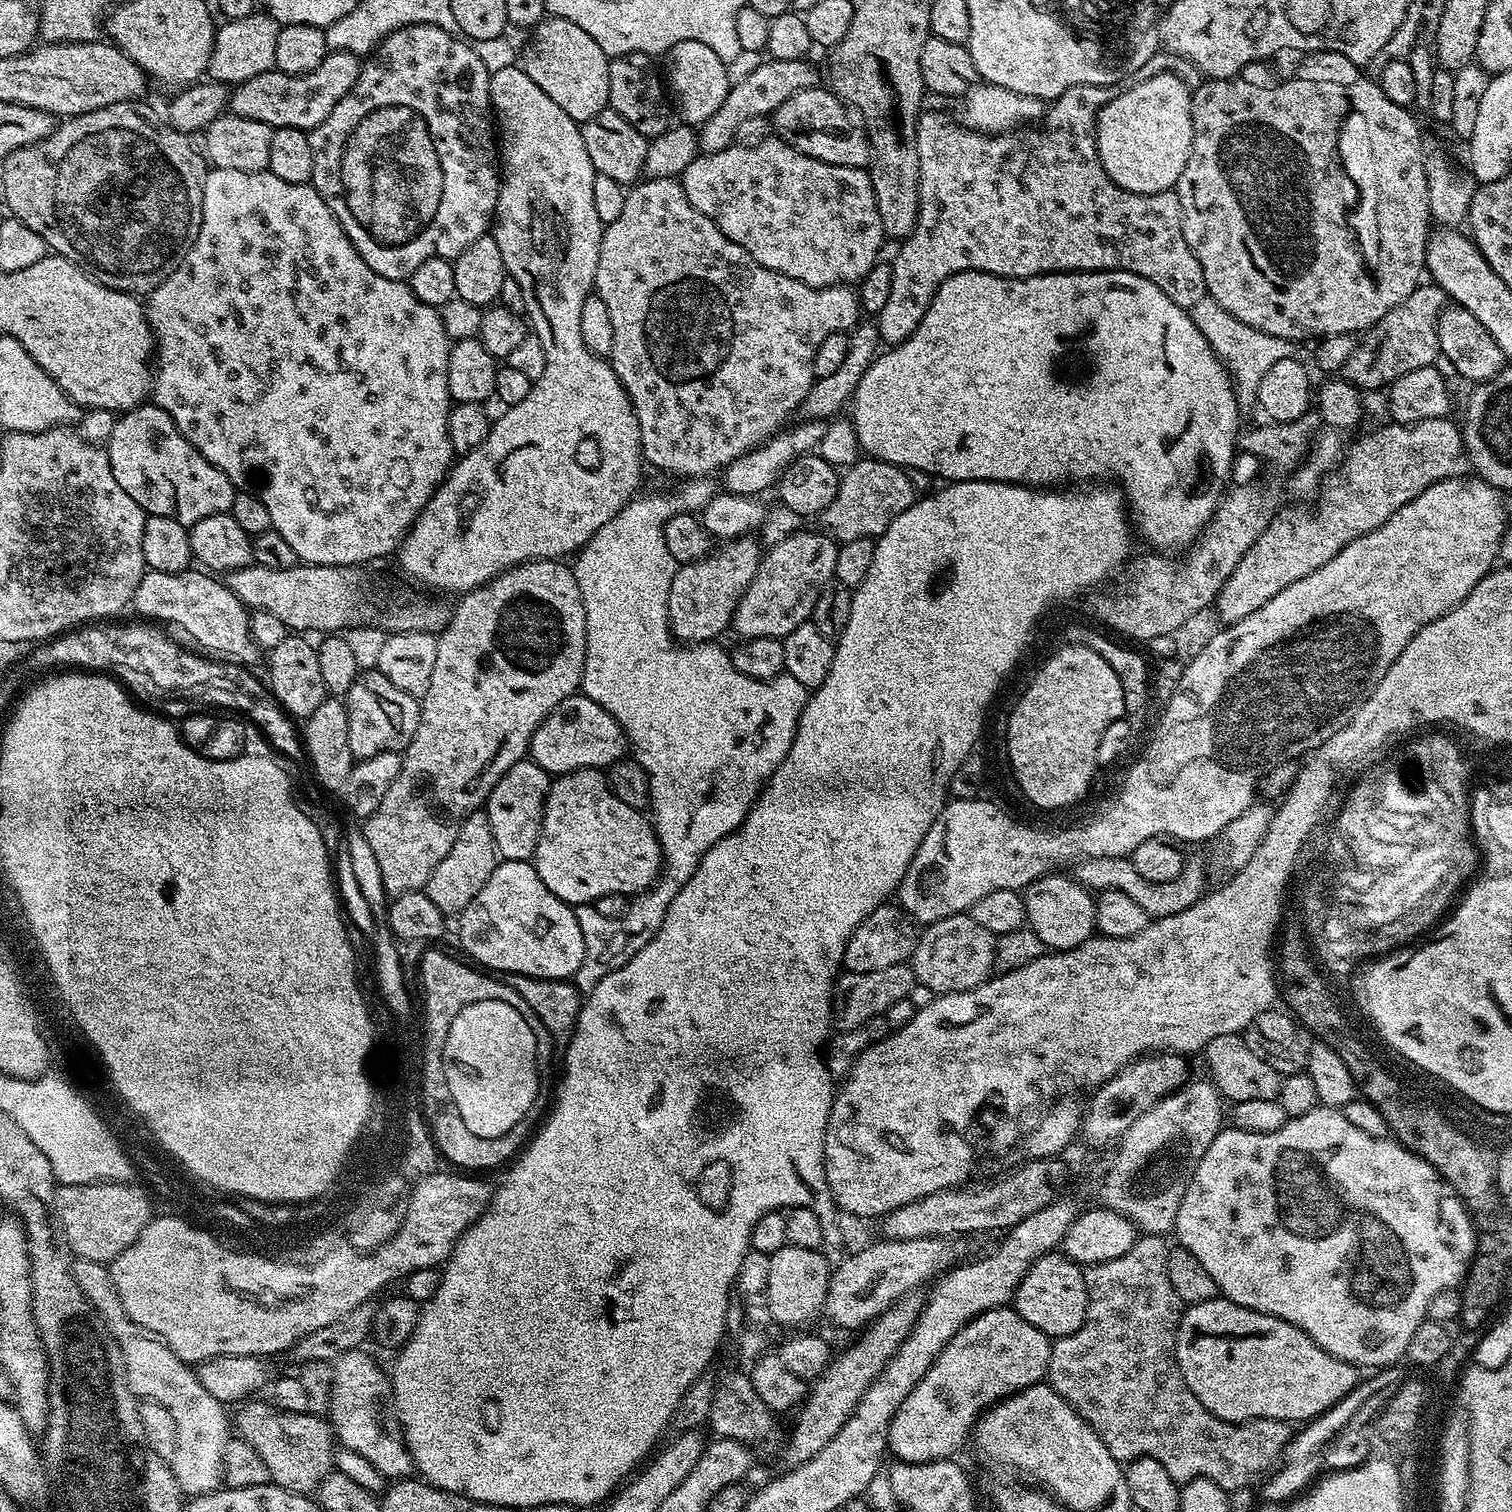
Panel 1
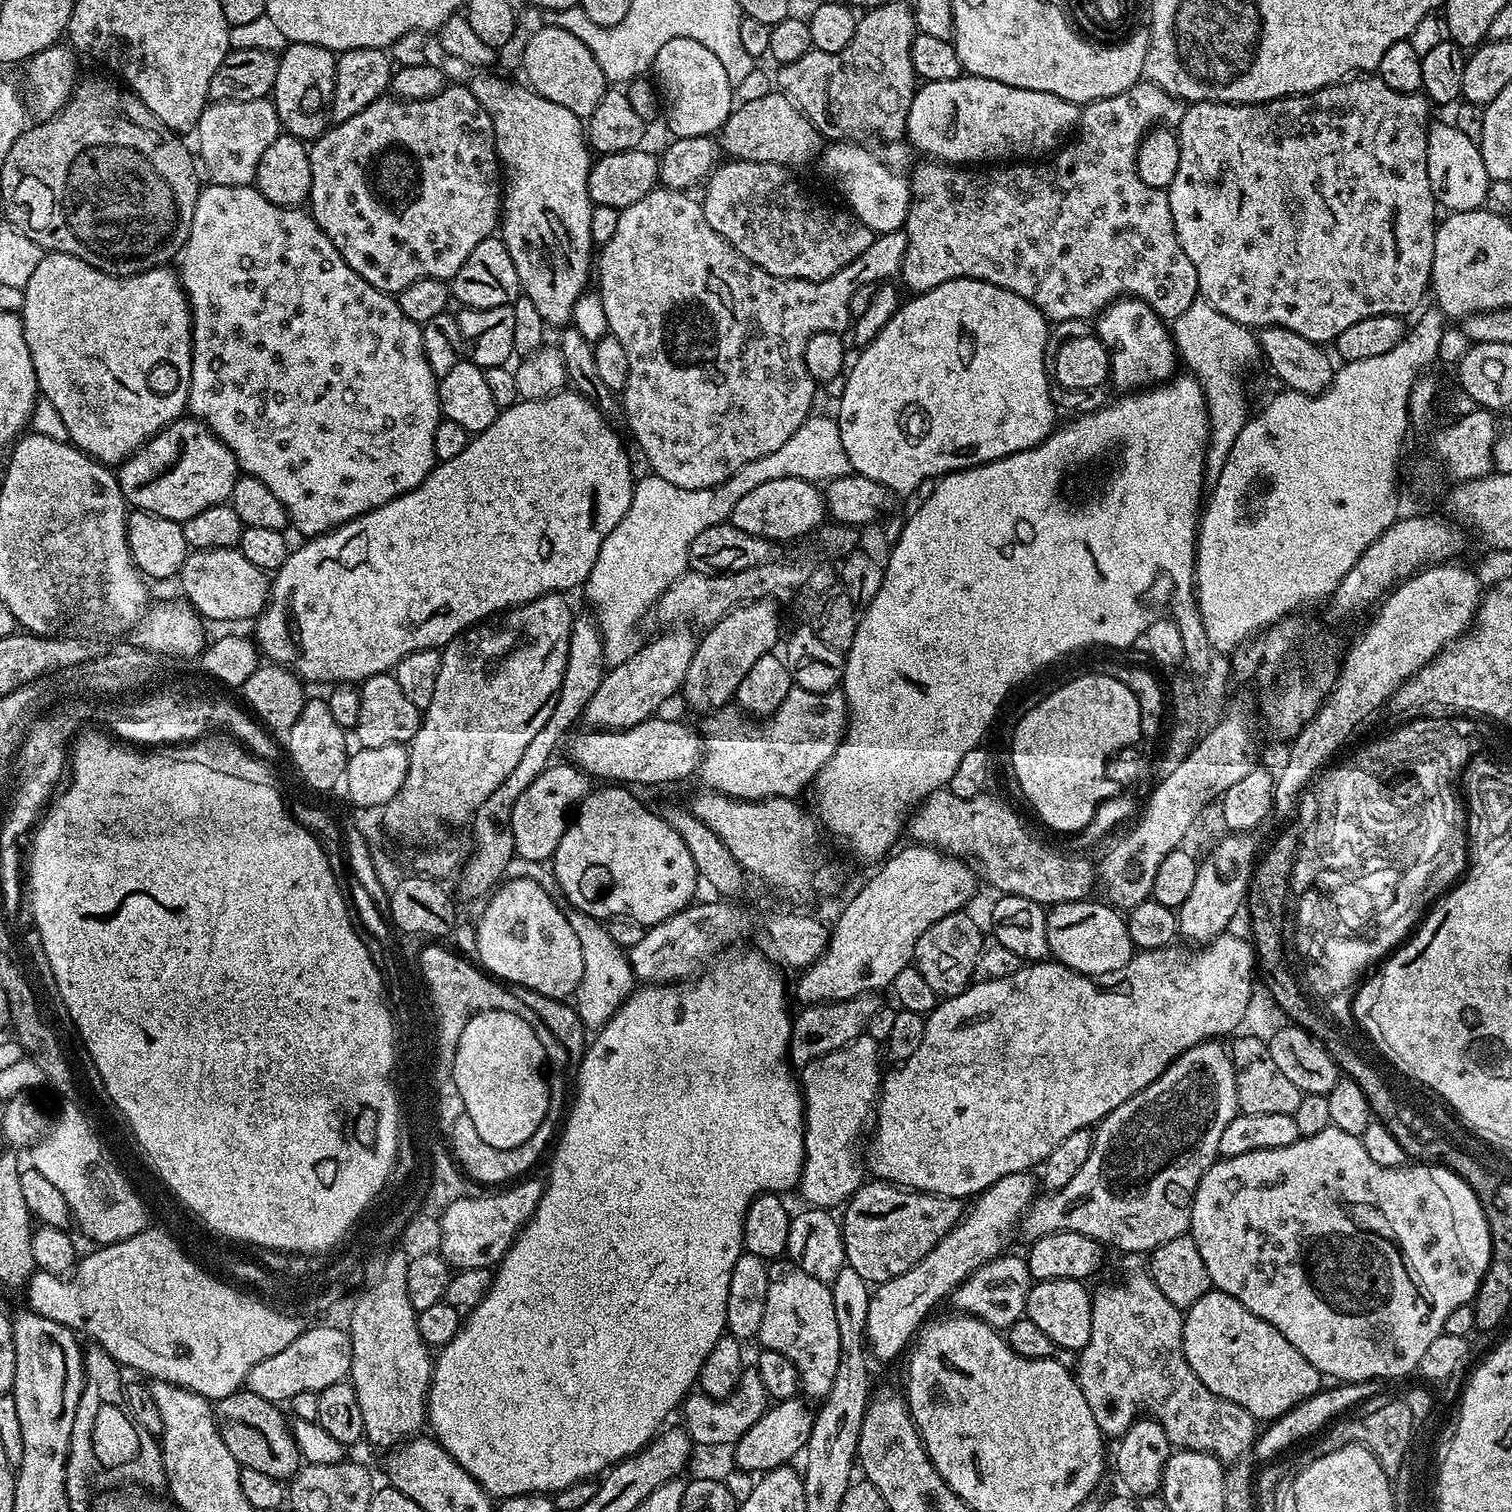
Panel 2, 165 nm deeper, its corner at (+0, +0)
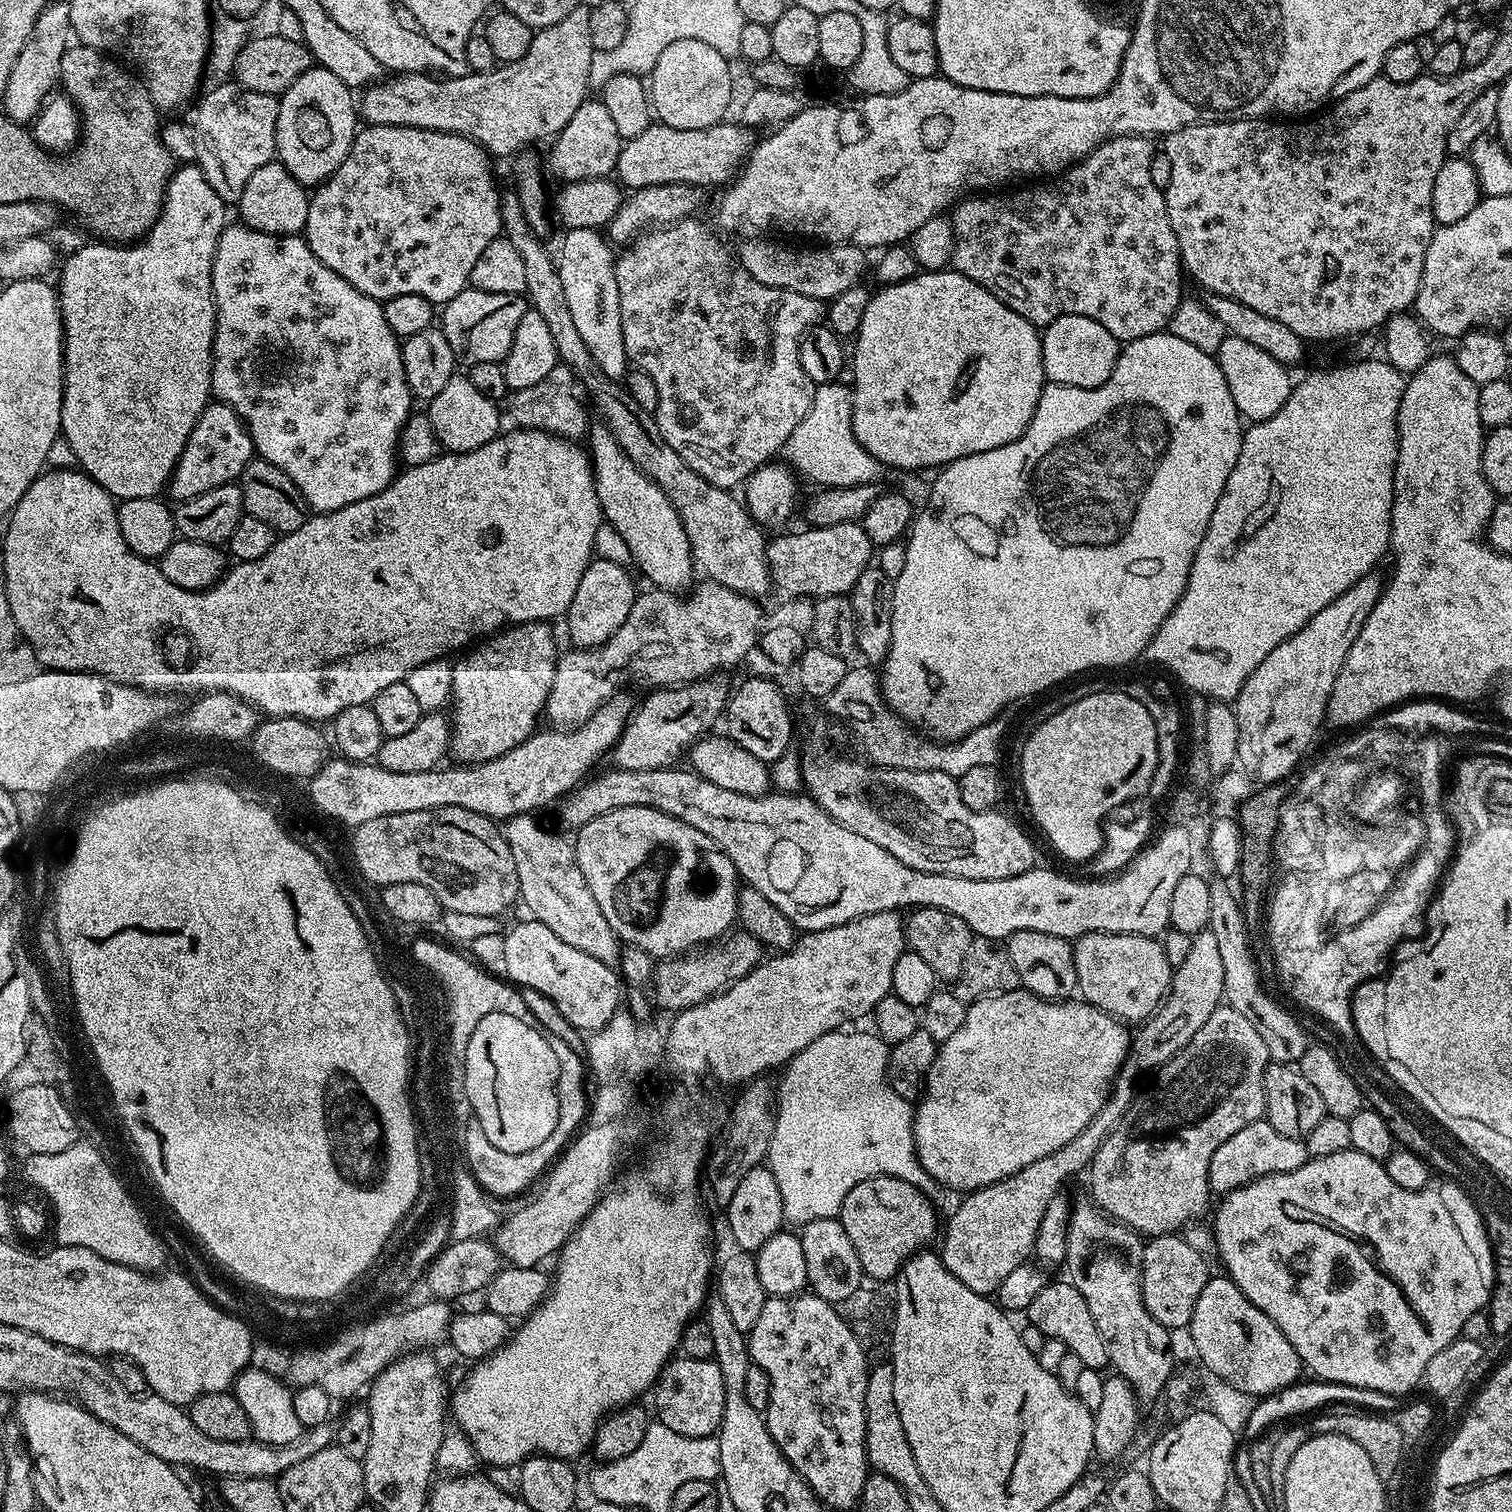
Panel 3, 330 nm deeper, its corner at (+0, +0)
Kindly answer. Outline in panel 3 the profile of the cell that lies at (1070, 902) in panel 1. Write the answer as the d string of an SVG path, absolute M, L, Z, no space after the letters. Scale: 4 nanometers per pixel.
M1091 932L1072 944L1076 987L1079 995L1095 1008L1121 1022L1143 1022L1164 1002L1172 984L1174 967L1159 939L1134 934Z

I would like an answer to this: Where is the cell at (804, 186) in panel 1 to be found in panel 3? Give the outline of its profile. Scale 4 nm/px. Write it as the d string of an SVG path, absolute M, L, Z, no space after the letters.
M756 238L753 244L744 244L740 248L740 256L738 252L739 263L747 270L751 276L758 282L762 282L766 286L774 286L775 288L789 288L798 294L806 294L815 300L823 300L825 302L835 298L838 294L842 294L842 290L850 290L850 286L861 283L865 278L864 271L869 271L870 260L866 257L865 249L857 248L854 244L824 244L823 246L808 246L812 248L791 248L788 244L775 244L774 241L768 240L772 238Z

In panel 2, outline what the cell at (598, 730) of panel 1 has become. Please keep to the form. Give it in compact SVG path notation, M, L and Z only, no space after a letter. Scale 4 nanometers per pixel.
M655 716L638 722L629 728L613 730L601 728L587 730L576 740L575 763L590 776L604 779L604 782L615 782L620 786L636 786L632 784L672 784L675 780L684 780L697 771L702 755L702 740L684 724L676 720L666 720L663 716Z

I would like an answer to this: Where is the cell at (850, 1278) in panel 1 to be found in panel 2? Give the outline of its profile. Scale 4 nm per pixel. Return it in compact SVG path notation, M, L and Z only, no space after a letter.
M1219 1039L1204 1040L1198 1046L1186 1050L1157 1080L1150 1082L1150 1086L1146 1086L1138 1094L1134 1094L1129 1100L1122 1102L1122 1106L1115 1108L1109 1116L1105 1116L1095 1129L1090 1158L1086 1158L1086 1162L1082 1162L1082 1170L1078 1170L1078 1174L1074 1174L1074 1178L1070 1178L1070 1182L1066 1182L1066 1186L1062 1186L1062 1190L1037 1195L1036 1199L1028 1205L1028 1211L1018 1225L1018 1236L1020 1232L1020 1236L1025 1242L1031 1242L1046 1234L1074 1232L1086 1234L1106 1246L1113 1244L1114 1247L1121 1248L1124 1252L1151 1254L1160 1244L1170 1242L1170 1238L1185 1235L1192 1227L1192 1203L1194 1202L1194 1194L1198 1190L1198 1182L1202 1178L1202 1174L1206 1174L1206 1170L1218 1158L1218 1142L1222 1139L1227 1124L1240 1112L1232 1054L1225 1045L1223 1048L1220 1044L1223 1043Z

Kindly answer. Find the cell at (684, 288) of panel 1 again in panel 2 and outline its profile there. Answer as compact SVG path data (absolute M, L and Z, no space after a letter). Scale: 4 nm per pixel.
M657 186L652 189L646 198L638 198L634 206L626 206L620 209L618 227L614 229L614 234L610 237L610 242L606 242L599 249L598 263L594 268L594 280L600 283L598 295L602 302L602 308L606 310L606 322L611 335L617 336L622 342L622 350L626 350L626 359L630 365L630 374L626 378L626 386L622 393L622 412L628 419L628 428L632 431L632 436L636 439L636 444L640 447L642 455L648 459L648 464L655 475L666 478L666 482L674 482L674 486L682 486L682 490L702 490L703 488L713 488L726 478L730 478L746 462L754 462L754 458L762 458L782 442L786 442L802 426L802 422L807 420L813 411L812 399L816 396L818 385L810 378L810 370L806 370L806 342L814 338L814 334L819 332L839 332L841 334L849 331L854 319L850 310L850 298L854 298L854 290L858 290L867 284L875 285L877 282L888 282L899 277L900 267L906 254L906 234L899 232L881 232L838 274L834 274L825 280L784 280L780 276L770 274L762 270L754 262L750 262L710 222L706 222L703 203L696 200L687 191L679 192L673 188Z

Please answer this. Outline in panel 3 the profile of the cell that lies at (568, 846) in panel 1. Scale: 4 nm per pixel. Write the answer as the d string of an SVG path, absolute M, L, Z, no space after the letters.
M626 806L618 810L610 810L598 818L594 818L586 827L579 829L575 836L576 861L582 870L582 878L586 878L586 886L590 886L590 894L594 894L594 902L598 902L598 910L602 910L602 918L608 921L624 944L638 946L638 950L646 950L646 954L650 954L653 958L673 958L695 949L692 948L695 944L704 946L709 942L719 941L733 931L734 925L737 923L736 907L739 904L742 881L734 862L730 862L726 853L710 838L706 838L706 834L702 834L702 830L694 830L694 826L686 826L686 822L682 822L678 818L670 818L653 808Z

